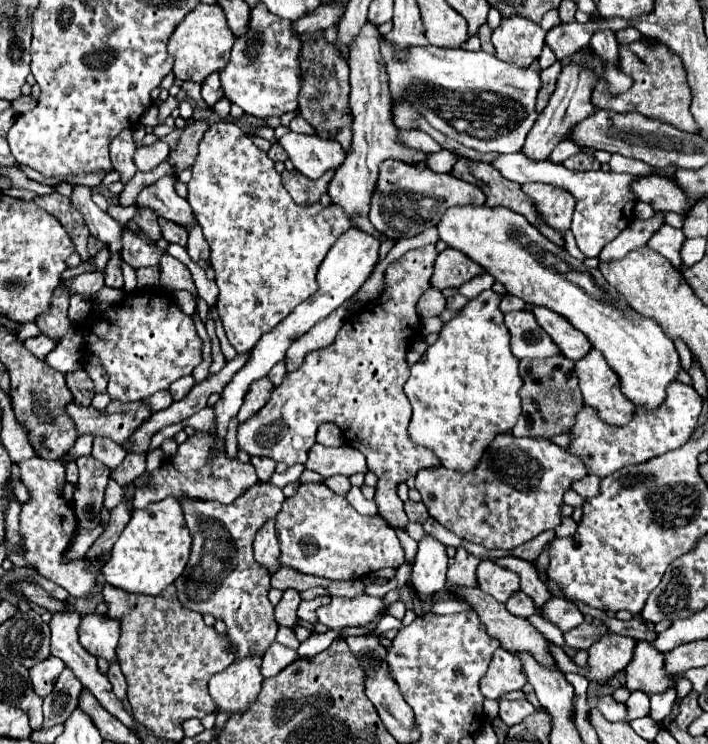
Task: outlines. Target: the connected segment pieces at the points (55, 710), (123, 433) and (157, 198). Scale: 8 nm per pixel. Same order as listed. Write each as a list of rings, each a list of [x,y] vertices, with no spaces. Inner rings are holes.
[[[69,667],[59,675],[55,689],[51,695],[45,697],[43,703],[43,727],[53,727],[57,723],[63,723],[69,713],[79,705],[79,695],[83,691],[83,685],[79,683],[79,679],[75,677],[73,671],[69,671]]]
[[[111,401],[105,411],[97,411],[91,405],[81,407],[81,405],[69,403],[67,415],[73,419],[77,435],[107,437],[121,445],[147,417],[151,417],[151,411],[143,407],[141,401],[137,403]]]
[[[163,177],[151,185],[147,185],[135,203],[137,207],[147,207],[155,211],[159,217],[179,223],[181,227],[189,227],[197,223],[195,213],[191,211],[189,203],[175,193],[175,177]]]

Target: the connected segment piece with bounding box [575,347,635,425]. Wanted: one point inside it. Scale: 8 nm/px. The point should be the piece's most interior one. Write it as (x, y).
(600, 387)

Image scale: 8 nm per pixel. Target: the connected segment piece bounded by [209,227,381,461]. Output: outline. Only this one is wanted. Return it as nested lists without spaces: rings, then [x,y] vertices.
[[[349,229],[347,233],[343,233],[337,243],[331,247],[331,251],[327,253],[327,257],[323,259],[319,273],[317,273],[317,283],[319,283],[319,291],[315,295],[311,295],[307,301],[303,301],[299,307],[295,307],[295,311],[291,311],[291,315],[287,315],[287,319],[283,319],[283,323],[279,323],[279,327],[275,327],[275,331],[269,331],[267,335],[263,335],[263,339],[259,339],[259,343],[249,351],[249,363],[245,363],[231,379],[231,383],[225,385],[219,401],[213,405],[213,413],[215,413],[215,431],[211,433],[219,445],[211,447],[211,457],[209,461],[215,459],[215,455],[223,453],[225,447],[225,439],[227,439],[227,429],[229,429],[229,421],[237,417],[239,407],[243,405],[243,399],[247,395],[247,389],[253,381],[267,377],[267,373],[273,369],[273,365],[281,363],[285,359],[287,349],[301,337],[305,335],[311,327],[315,327],[319,321],[323,321],[325,317],[329,317],[337,307],[341,307],[347,299],[351,299],[361,285],[367,281],[367,277],[371,275],[375,263],[377,263],[377,251],[379,251],[381,241],[367,235],[361,229]]]

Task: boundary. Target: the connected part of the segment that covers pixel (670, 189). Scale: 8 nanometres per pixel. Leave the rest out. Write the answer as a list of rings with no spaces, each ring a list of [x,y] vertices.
[[[637,177],[631,183],[631,191],[639,201],[647,201],[655,211],[675,211],[687,213],[689,203],[683,191],[667,177]]]

